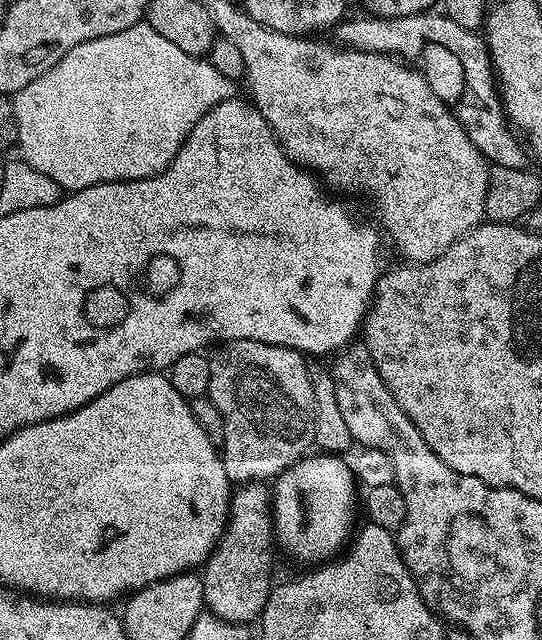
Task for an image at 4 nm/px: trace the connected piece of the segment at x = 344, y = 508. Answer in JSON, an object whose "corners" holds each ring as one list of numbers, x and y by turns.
{"corners":[[315,452,300,458,274,479,271,516,275,520,275,541,278,549,282,553,284,550,295,562,326,564,348,545,352,537,357,483,352,467,342,460,338,454]]}

